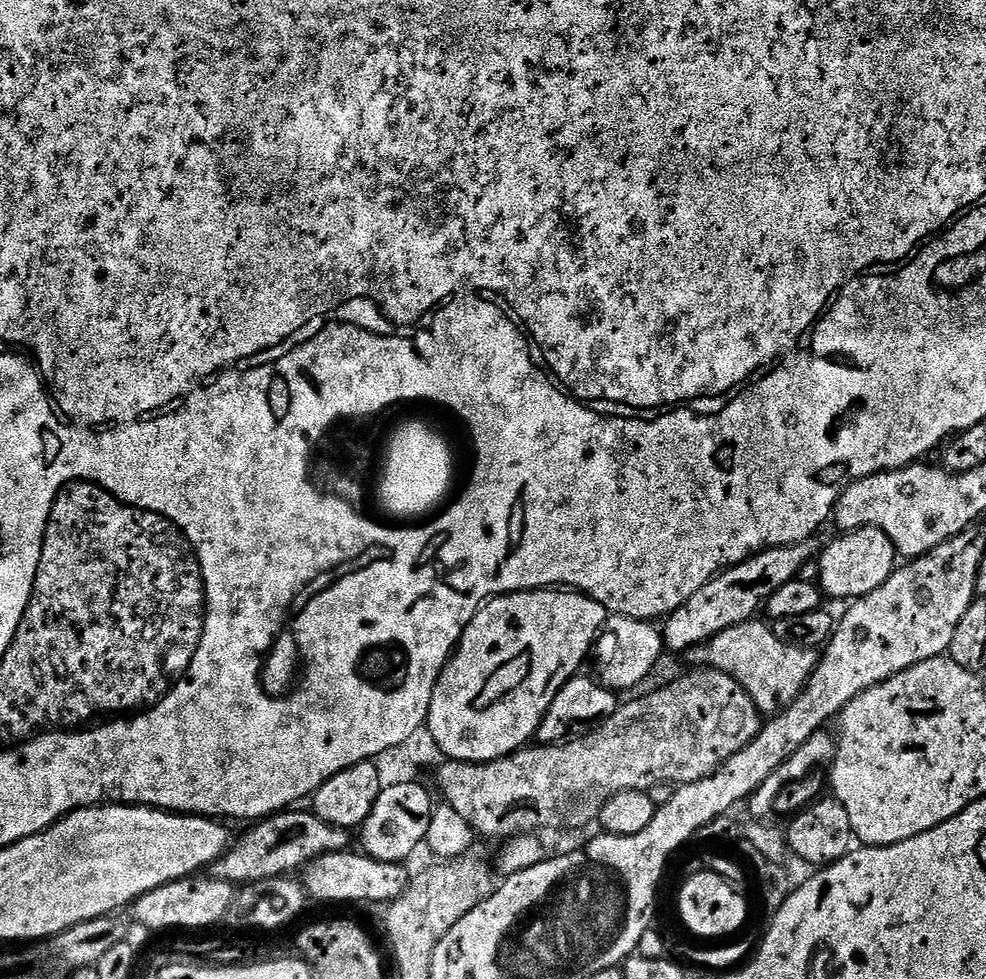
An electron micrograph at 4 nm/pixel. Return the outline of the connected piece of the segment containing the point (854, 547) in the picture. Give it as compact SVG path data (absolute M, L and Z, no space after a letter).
M866 527L837 537L828 549L825 552L823 549L818 556L818 563L820 562L818 583L825 597L833 596L836 600L850 602L872 593L878 586L887 582L890 574L897 567L898 553L884 531Z

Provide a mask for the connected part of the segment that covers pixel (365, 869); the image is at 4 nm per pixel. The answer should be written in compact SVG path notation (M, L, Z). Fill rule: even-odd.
M352 851L331 852L303 869L302 883L313 901L345 900L348 904L356 904L359 900L365 900L368 904L387 905L407 890L410 872L404 869L403 863L373 860L367 854Z

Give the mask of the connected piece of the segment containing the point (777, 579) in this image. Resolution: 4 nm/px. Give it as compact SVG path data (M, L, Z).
M807 540L807 541L800 541L799 544L792 544L792 545L785 545L783 548L770 548L767 549L761 553L756 553L754 556L752 556L748 560L744 560L740 564L736 564L734 567L730 569L725 569L723 572L721 572L719 575L717 575L714 579L712 579L710 582L706 584L706 586L702 586L701 590L696 591L691 598L689 598L686 603L684 603L678 611L674 611L671 613L669 617L665 619L664 624L666 626L662 628L662 635L663 635L663 645L674 654L680 654L676 652L688 652L695 648L695 646L699 646L708 640L715 637L717 634L721 633L722 631L734 626L738 625L742 622L747 622L750 619L753 619L757 614L755 614L756 610L760 607L760 609L767 603L767 600L773 596L774 593L776 593L779 589L782 588L786 584L786 582L790 582L792 580L797 579L801 572L800 570L809 562L810 559L812 561L815 559L815 556L817 555L818 548L815 548L815 546L812 544L813 541Z

